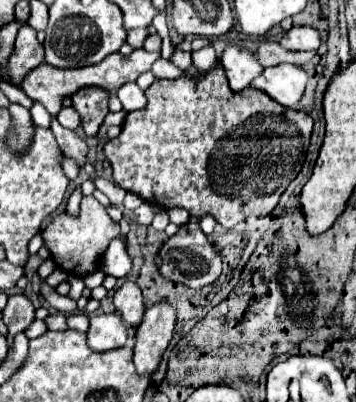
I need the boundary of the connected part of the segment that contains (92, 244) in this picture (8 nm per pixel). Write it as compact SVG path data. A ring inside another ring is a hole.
M87 195L81 199L79 217L73 217L67 211L63 211L57 217L53 217L53 221L43 229L41 235L43 235L45 247L51 251L51 259L61 269L69 271L71 275L79 275L79 277L89 275L97 267L101 253L107 249L113 237L121 237L119 223L115 223L107 215L107 209L93 195Z

